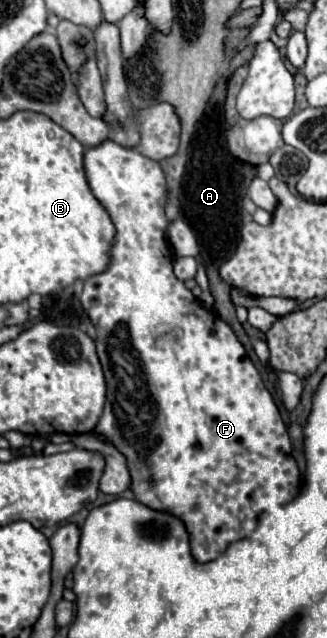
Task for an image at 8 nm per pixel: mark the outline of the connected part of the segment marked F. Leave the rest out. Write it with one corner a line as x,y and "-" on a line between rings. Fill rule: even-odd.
109,139
103,145
91,147
91,149
85,151
85,173
87,173
87,181
89,181
89,187
93,191
93,195
107,209
107,213
111,215
111,221
113,221
113,225
117,229
115,245
111,249
111,263
109,263
107,271
85,279
83,293
79,297
79,301
83,305
83,311
87,313
89,321
97,329
97,339
95,339
97,355
99,355
99,361
103,365
103,373
105,373
105,381
107,381
107,403
105,403
105,411
103,411
95,431
107,435
113,441
113,445
129,459
131,489
135,493
135,499
145,503
147,507
153,507
153,509
159,509
159,511
173,511
173,515
181,517
185,521
189,537
191,537
193,557
197,561
205,563
205,561
215,559
217,555
221,555
221,551
225,551
225,547
233,539
239,539
241,535
249,535
249,531
253,531
253,527
257,525
257,515
267,505
271,505
275,501
289,503
297,495
297,491
301,487
301,475
299,475
295,459
291,457
289,435
287,435
285,423
283,423
283,419
279,415
279,409
273,403
271,393
265,389
259,371
255,369
255,365
247,357
245,347
239,343
239,339
235,337
231,327
225,321
221,321
217,315
209,313
209,309
205,309
197,301
197,297
183,285
183,281
179,281
173,275
173,265
171,265
173,263
173,251
169,249
169,245
165,241
167,187
165,187
165,175
163,175
163,169
159,167
159,163
145,157
145,155
141,155
135,149
121,147
119,143
113,143
-
175,327
181,329
181,337
171,335
171,329
175,329

